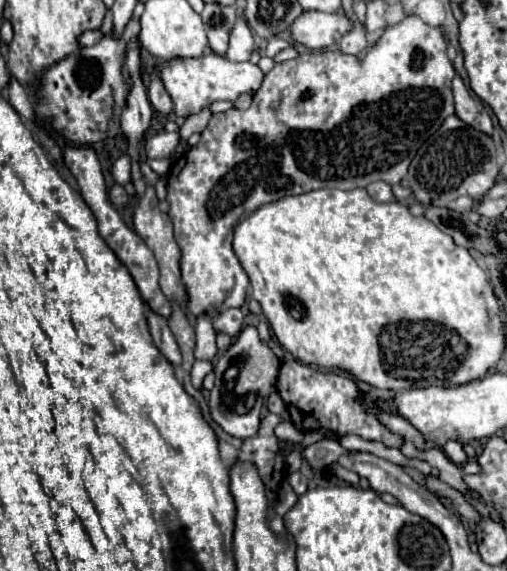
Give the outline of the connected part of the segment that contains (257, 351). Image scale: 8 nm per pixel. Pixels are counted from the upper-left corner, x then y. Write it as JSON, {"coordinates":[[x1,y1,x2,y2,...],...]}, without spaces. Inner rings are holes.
{"coordinates":[[247,325,237,335,235,343,219,357,215,365,215,387,211,389,209,397,209,409,211,417,223,425,223,429,235,437,253,437,261,423,261,411,263,403,267,401,269,393,275,391,277,373,279,373,281,361,273,353,273,349,259,339,257,327]]}

